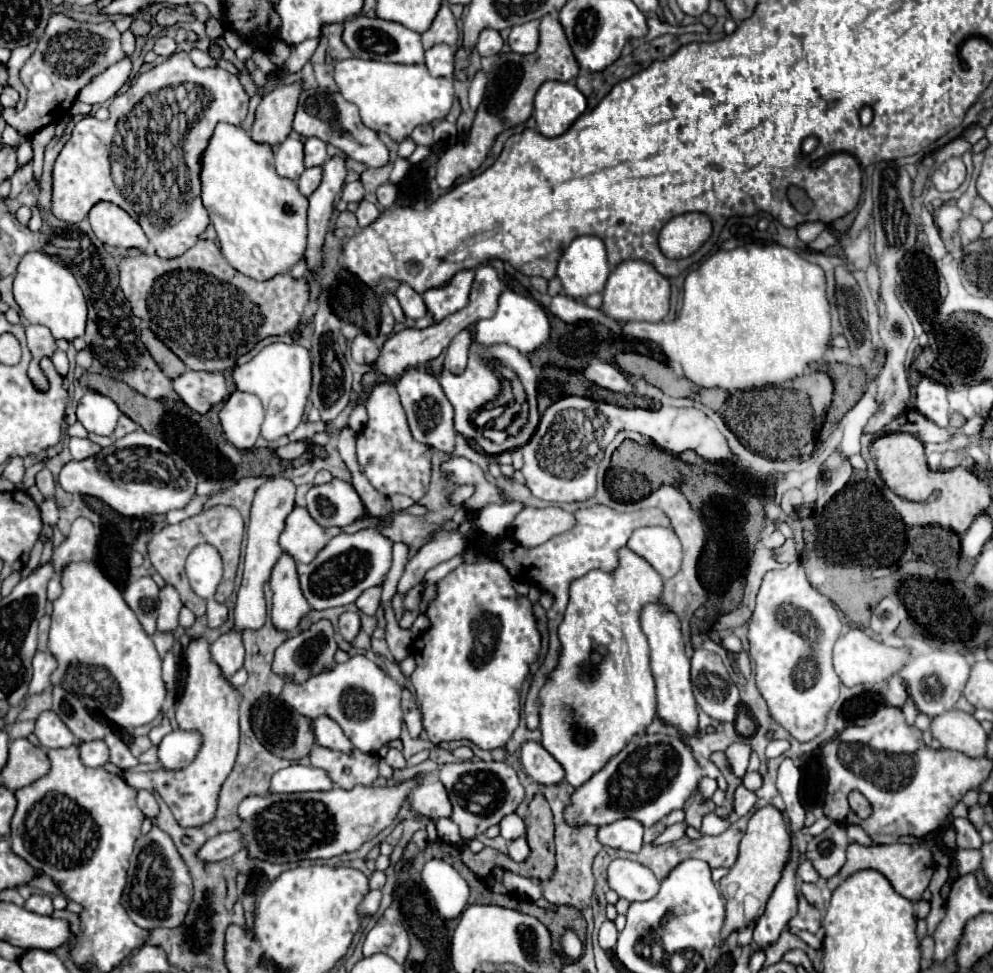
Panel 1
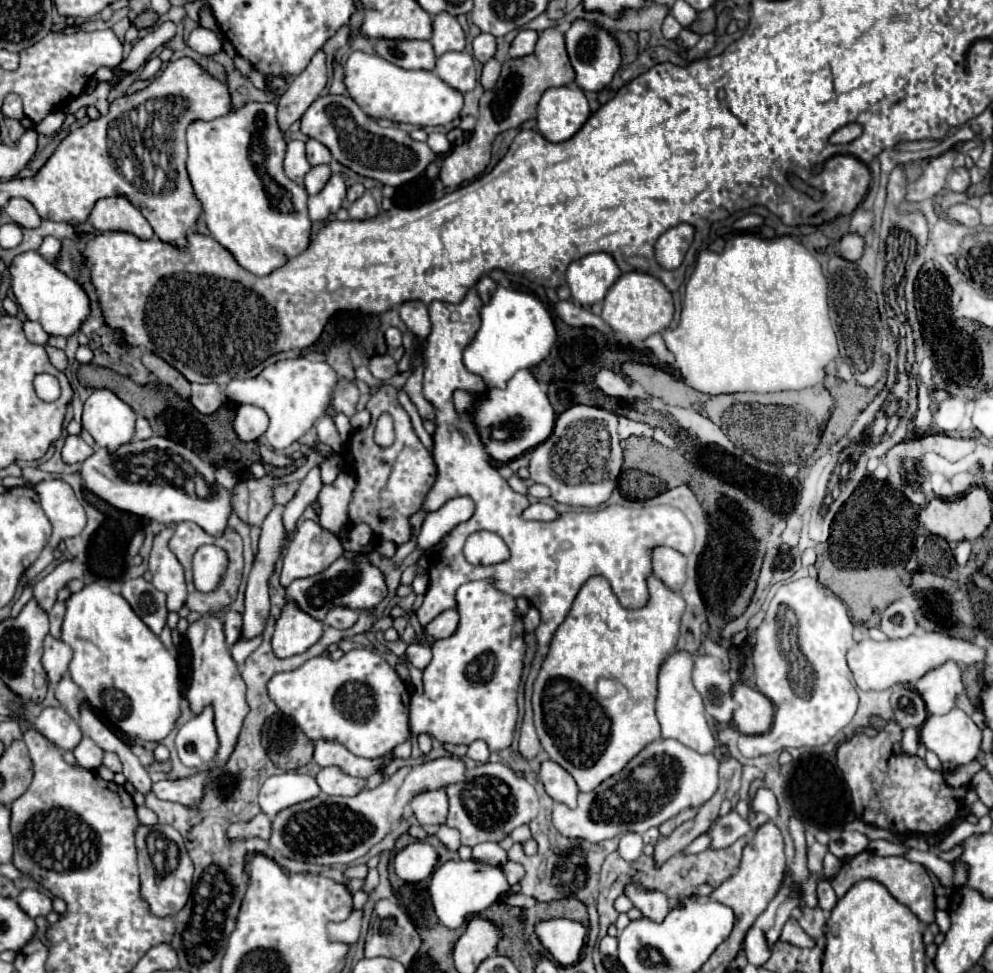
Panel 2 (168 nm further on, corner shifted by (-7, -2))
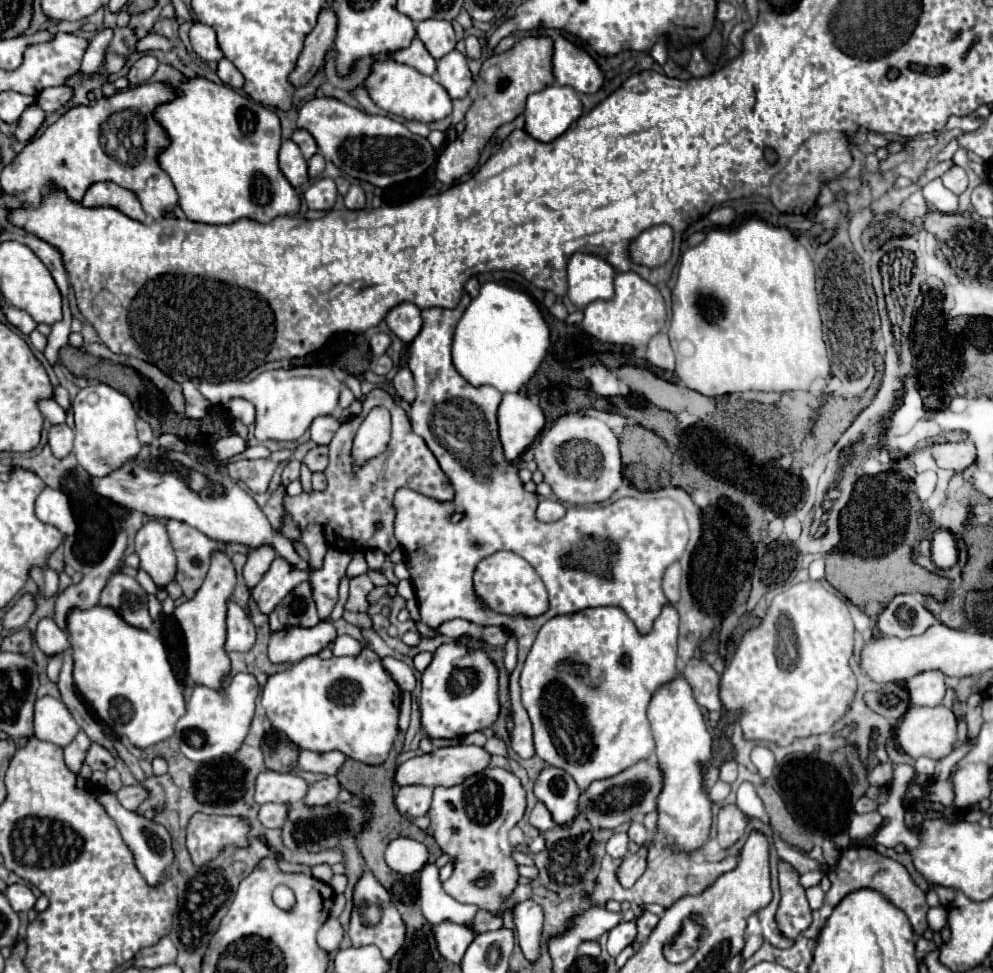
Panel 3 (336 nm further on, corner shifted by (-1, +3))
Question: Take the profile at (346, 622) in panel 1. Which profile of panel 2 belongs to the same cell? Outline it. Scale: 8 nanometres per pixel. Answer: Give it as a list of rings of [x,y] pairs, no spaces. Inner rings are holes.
[[[334,606],[326,614],[324,624],[326,626],[334,626],[334,628],[350,628],[350,626],[354,626],[356,620],[358,620],[358,612],[356,610],[346,608],[346,606]]]

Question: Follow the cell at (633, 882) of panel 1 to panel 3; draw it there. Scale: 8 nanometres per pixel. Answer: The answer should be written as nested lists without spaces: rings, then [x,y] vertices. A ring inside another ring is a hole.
[[[640,911],[640,915],[636,917],[636,923],[638,923],[638,937],[636,937],[636,941],[640,943],[640,941],[646,941],[650,937],[652,929],[658,923],[658,915],[654,915],[650,911]]]

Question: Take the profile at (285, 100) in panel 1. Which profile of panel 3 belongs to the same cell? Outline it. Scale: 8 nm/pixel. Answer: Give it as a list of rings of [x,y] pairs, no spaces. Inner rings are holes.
[[[324,9],[318,17],[318,25],[306,37],[298,63],[288,77],[294,87],[304,87],[312,81],[312,77],[318,73],[320,65],[324,63],[326,51],[334,43],[334,37],[336,37],[336,15],[332,9]]]

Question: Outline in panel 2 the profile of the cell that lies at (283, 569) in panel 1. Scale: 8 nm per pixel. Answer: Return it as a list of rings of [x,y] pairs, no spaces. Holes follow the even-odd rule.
[[[286,604],[280,620],[276,622],[276,630],[272,636],[272,650],[278,658],[290,658],[306,652],[314,646],[324,634],[324,624],[306,616],[294,604]]]

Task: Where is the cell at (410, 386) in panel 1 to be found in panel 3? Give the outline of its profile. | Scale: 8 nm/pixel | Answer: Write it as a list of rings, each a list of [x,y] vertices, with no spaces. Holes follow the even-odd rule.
[[[408,367],[400,369],[400,371],[396,373],[396,377],[394,377],[392,383],[394,383],[394,387],[396,387],[396,393],[398,393],[404,401],[412,403],[412,399],[416,399],[414,379],[412,379],[412,371],[408,371]]]

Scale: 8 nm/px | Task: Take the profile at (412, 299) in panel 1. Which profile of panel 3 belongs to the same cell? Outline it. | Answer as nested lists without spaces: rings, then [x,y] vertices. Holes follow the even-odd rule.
[[[400,303],[386,315],[386,323],[404,343],[412,343],[412,339],[420,333],[422,315],[414,303]]]

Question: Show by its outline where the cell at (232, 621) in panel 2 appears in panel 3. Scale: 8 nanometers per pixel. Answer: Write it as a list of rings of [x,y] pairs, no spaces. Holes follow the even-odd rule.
[[[234,601],[228,603],[228,637],[226,637],[226,651],[248,651],[256,641],[256,631],[248,613],[238,607]]]

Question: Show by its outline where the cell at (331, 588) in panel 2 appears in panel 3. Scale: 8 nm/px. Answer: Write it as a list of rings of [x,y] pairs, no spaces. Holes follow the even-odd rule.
[[[308,581],[300,583],[294,591],[290,591],[272,611],[270,615],[270,629],[278,631],[282,627],[300,625],[300,627],[314,627],[318,623],[316,603],[312,599],[312,587]]]

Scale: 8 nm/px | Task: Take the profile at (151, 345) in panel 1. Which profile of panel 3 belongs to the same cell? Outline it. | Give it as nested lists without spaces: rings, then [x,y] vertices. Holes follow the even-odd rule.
[[[130,357],[128,363],[130,363],[138,373],[142,373],[144,377],[148,377],[148,379],[166,395],[168,403],[172,405],[172,409],[174,409],[176,413],[180,413],[180,415],[184,413],[184,395],[182,395],[182,391],[180,391],[180,385],[178,385],[174,379],[170,379],[168,375],[164,375],[156,365],[144,363],[142,359]]]

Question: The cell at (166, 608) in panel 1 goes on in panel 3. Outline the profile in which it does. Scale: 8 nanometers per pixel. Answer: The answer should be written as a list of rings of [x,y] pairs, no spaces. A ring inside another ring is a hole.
[[[150,521],[136,533],[136,553],[140,557],[140,569],[144,569],[160,589],[174,581],[176,555],[164,523]]]

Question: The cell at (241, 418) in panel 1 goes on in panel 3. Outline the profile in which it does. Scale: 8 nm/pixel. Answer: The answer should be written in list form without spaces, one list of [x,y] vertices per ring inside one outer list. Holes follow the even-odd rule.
[[[230,399],[228,409],[230,409],[230,413],[232,413],[238,421],[242,421],[244,425],[252,425],[254,419],[256,419],[256,409],[254,409],[252,403],[248,403],[246,399]]]

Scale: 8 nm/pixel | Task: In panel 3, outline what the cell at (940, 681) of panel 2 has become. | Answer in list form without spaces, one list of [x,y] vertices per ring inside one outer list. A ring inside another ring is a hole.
[[[924,671],[906,681],[908,693],[912,691],[912,703],[922,707],[936,707],[946,695],[946,675],[942,671]]]

